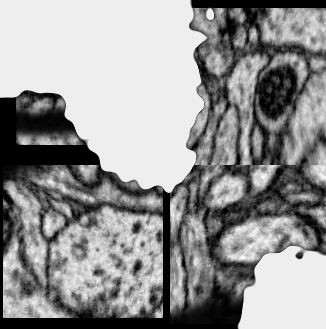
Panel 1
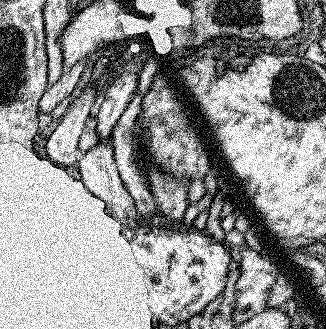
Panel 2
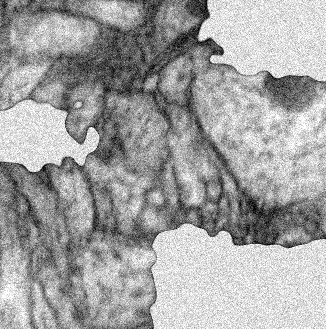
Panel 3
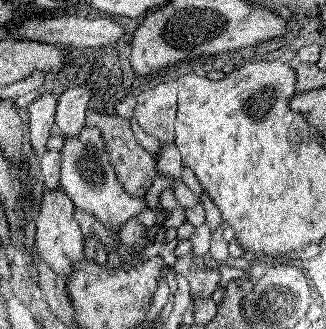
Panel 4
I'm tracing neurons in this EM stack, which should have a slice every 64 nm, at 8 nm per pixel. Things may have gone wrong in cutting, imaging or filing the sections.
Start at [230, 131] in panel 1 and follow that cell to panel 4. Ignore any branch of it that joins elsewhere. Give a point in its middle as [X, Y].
[183, 318]

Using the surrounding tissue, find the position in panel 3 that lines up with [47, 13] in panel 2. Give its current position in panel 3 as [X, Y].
[9, 8]

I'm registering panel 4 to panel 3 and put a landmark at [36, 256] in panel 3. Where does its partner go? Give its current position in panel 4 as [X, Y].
[17, 277]

